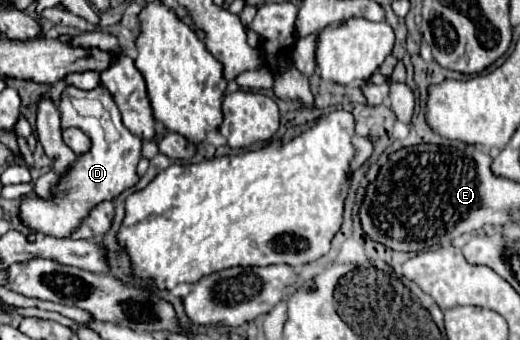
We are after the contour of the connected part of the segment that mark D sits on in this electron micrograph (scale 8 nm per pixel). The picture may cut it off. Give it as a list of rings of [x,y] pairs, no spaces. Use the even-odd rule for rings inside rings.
[[[68,87],[58,103],[60,113],[62,113],[62,130],[70,127],[82,129],[90,137],[90,149],[82,155],[76,157],[76,161],[60,175],[56,181],[50,199],[42,199],[36,195],[26,195],[20,203],[20,221],[34,233],[66,239],[70,237],[84,219],[88,219],[90,211],[104,203],[112,201],[126,189],[134,187],[138,183],[136,175],[136,165],[140,161],[140,137],[130,133],[122,119],[120,111],[110,99],[110,93],[104,87],[96,87],[92,91],[82,91],[78,87]],[[74,101],[100,101],[102,103],[102,113],[100,115],[82,115],[74,107]]]

